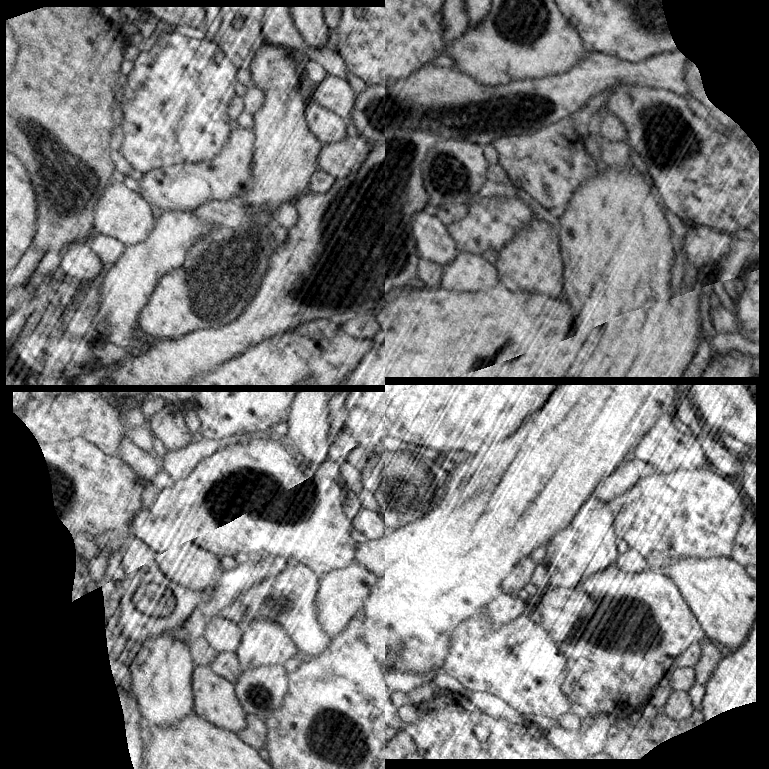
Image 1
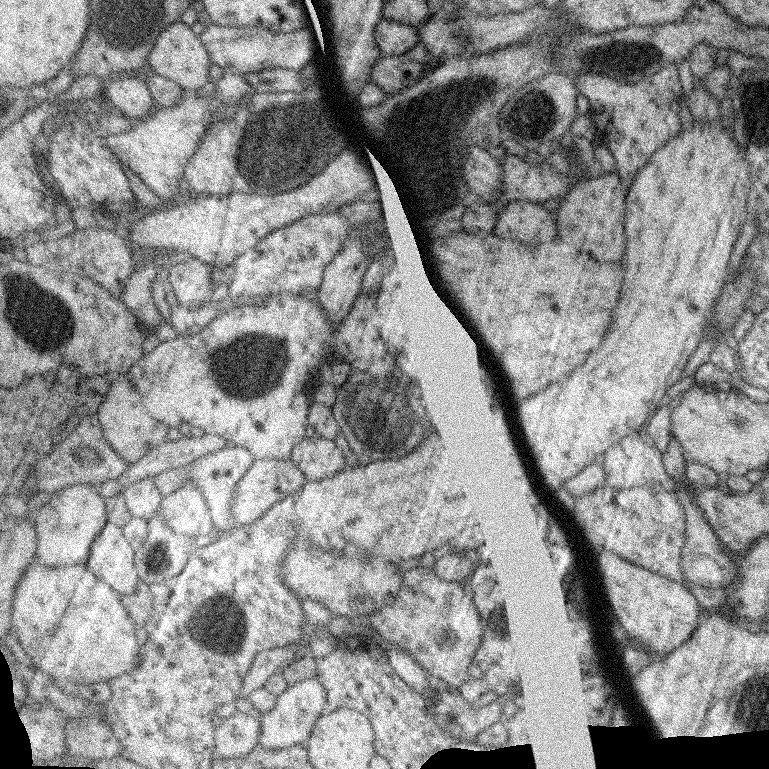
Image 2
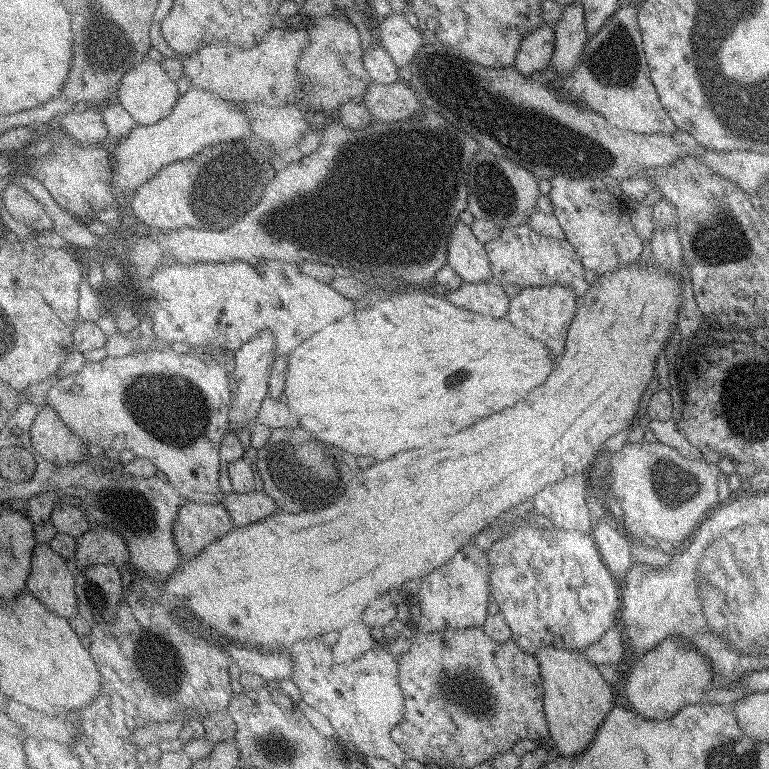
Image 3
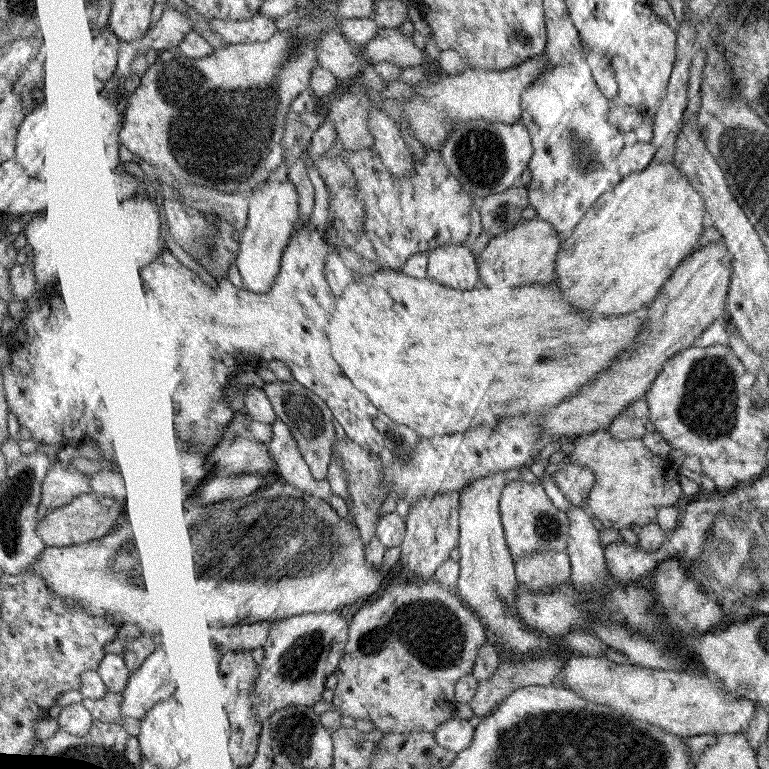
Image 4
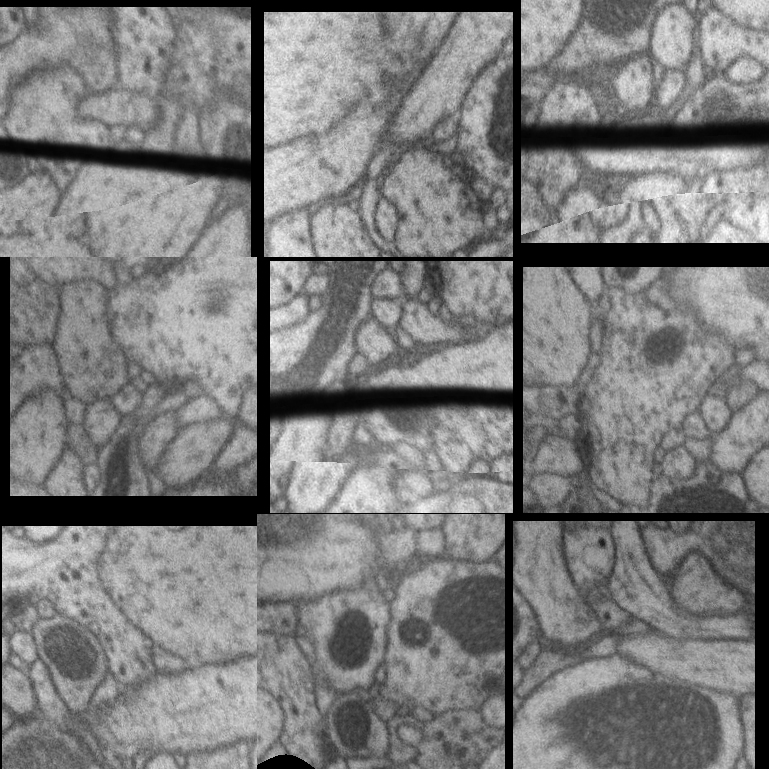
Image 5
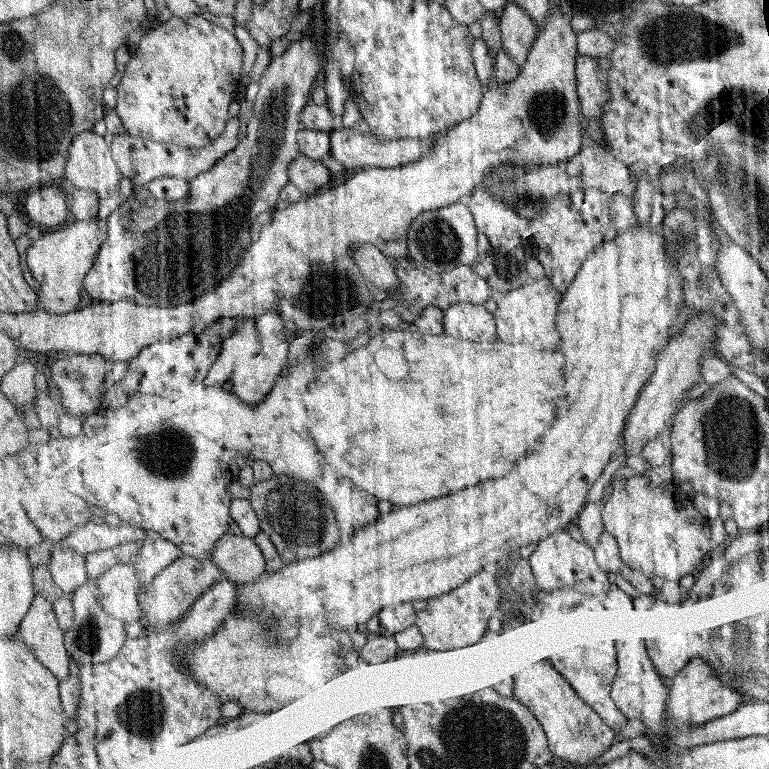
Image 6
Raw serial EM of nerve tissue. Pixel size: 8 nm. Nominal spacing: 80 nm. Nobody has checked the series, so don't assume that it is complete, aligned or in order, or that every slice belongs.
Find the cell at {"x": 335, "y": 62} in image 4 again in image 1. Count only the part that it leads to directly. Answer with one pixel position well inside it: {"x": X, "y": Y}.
{"x": 343, "y": 158}

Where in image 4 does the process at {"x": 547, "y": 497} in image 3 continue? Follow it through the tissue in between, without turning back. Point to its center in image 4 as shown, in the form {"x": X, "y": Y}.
{"x": 532, "y": 525}

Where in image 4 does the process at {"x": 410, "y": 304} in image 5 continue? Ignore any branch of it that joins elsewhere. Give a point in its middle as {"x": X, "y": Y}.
{"x": 394, "y": 47}

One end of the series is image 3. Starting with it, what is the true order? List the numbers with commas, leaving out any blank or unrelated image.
3, 1, 2, 6, 5, 4

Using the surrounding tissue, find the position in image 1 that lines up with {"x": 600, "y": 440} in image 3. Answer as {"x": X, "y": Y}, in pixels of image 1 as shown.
{"x": 675, "y": 371}

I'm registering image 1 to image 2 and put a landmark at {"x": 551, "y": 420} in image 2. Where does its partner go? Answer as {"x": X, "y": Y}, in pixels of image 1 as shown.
{"x": 571, "y": 429}

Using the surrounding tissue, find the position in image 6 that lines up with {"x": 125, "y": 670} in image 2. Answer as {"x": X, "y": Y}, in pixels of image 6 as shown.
{"x": 61, "y": 756}

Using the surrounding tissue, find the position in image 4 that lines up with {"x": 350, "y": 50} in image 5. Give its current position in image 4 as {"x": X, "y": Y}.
{"x": 520, "y": 343}

